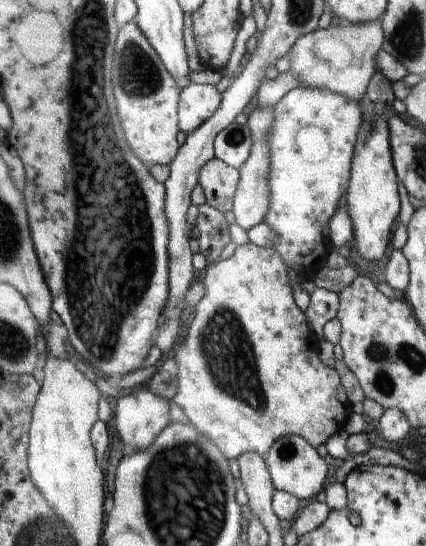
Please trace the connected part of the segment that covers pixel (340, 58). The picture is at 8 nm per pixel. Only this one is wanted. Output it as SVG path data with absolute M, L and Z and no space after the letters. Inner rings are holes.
M383 18L371 23L335 22L328 28L317 28L295 41L289 50L289 70L303 87L329 89L361 102L368 91L369 82L375 77L375 62L384 42Z

